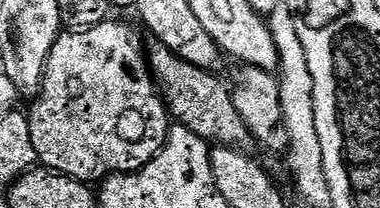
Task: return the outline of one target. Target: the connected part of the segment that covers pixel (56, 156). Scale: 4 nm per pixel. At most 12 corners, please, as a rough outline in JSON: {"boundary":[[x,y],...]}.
{"boundary":[[63,31],[28,109],[39,162],[98,183],[164,147],[143,34]]}

